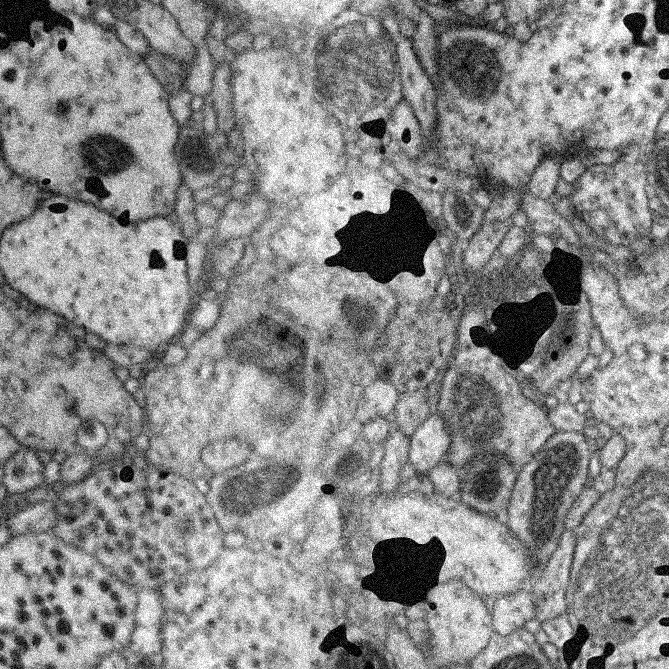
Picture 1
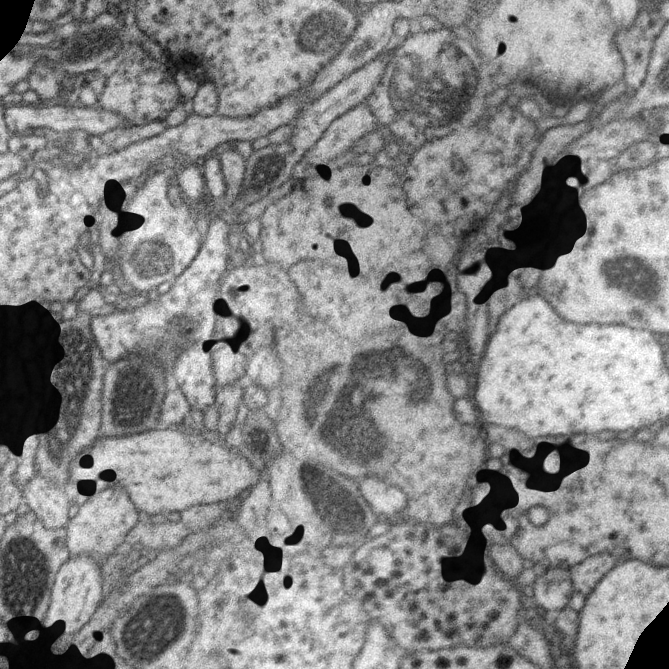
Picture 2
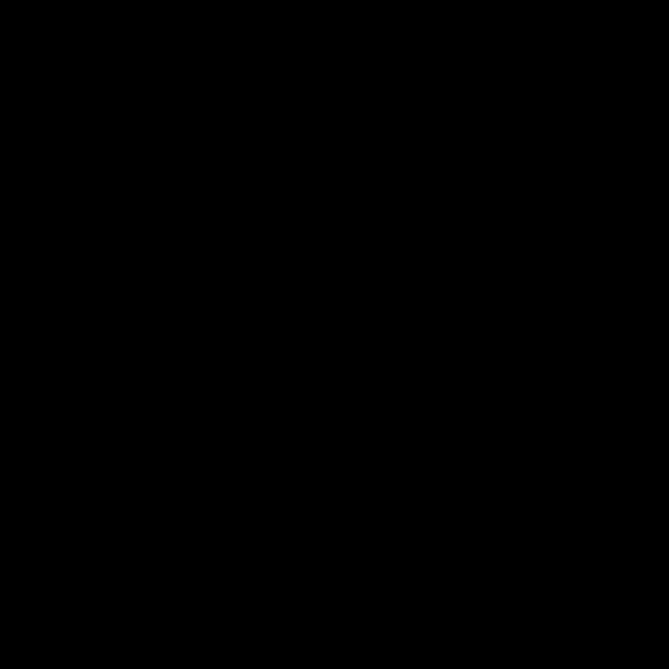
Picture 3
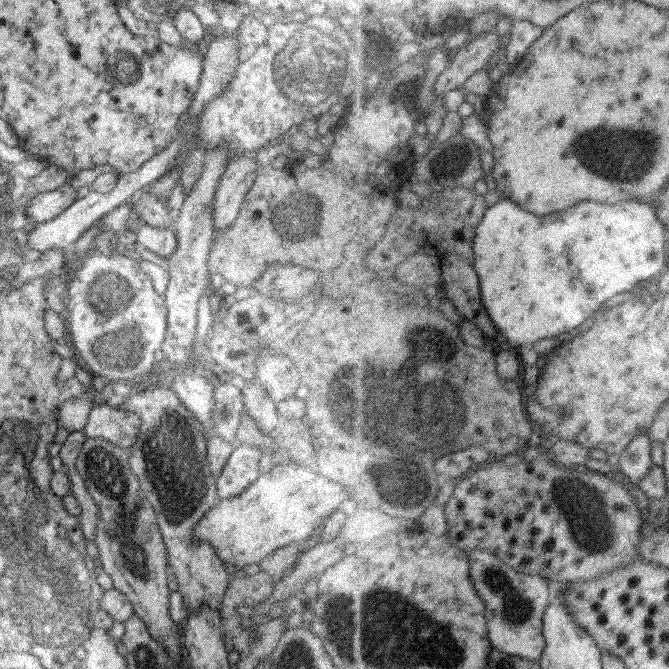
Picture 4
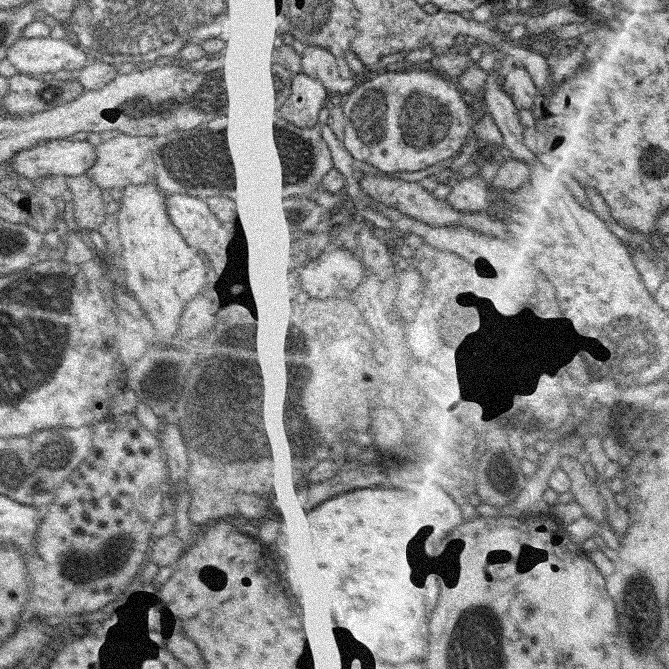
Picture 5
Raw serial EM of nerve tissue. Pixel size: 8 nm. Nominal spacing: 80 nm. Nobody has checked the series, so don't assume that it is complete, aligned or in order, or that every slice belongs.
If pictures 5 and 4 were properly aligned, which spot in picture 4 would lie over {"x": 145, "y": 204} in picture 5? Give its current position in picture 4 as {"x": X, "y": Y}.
{"x": 228, "y": 529}

